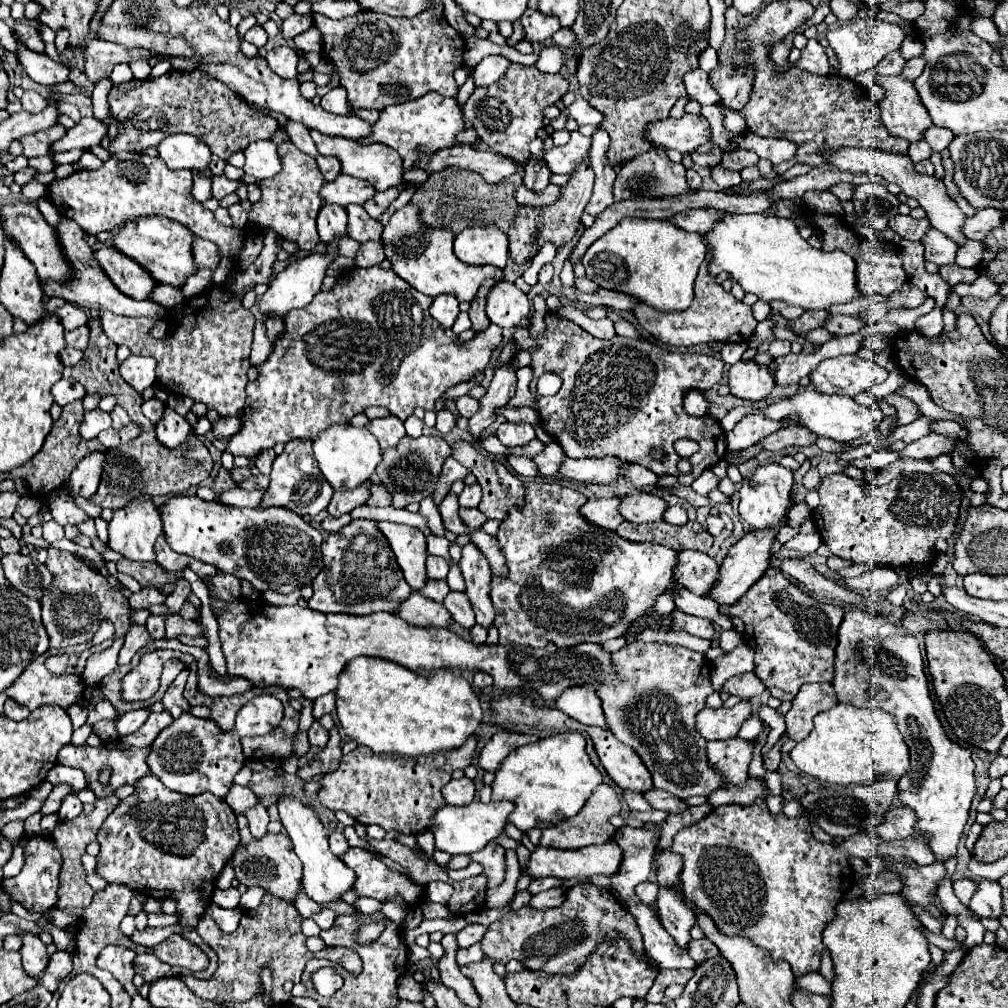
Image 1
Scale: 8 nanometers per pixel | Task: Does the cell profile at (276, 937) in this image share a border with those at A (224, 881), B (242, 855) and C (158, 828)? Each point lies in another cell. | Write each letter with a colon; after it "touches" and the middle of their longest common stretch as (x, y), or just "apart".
A: apart
B: touches (279, 897)
C: touches (199, 919)

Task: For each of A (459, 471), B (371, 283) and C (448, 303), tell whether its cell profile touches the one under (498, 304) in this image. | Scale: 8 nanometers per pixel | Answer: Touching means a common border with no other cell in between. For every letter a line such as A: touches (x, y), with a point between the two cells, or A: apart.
A: apart
B: touches (497, 325)
C: apart

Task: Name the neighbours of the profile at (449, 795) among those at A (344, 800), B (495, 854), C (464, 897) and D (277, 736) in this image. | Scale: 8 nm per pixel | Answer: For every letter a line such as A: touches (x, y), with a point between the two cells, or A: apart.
A: touches (441, 790)
B: apart
C: apart
D: apart

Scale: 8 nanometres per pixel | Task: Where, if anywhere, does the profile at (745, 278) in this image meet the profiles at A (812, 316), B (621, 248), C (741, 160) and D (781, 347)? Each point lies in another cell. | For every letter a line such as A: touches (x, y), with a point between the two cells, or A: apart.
A: touches (816, 310)
B: touches (704, 247)
C: apart
D: apart

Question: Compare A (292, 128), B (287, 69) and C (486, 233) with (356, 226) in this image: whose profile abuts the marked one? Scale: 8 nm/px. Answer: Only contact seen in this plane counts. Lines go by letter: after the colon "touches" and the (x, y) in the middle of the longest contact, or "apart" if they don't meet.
A: apart
B: apart
C: apart

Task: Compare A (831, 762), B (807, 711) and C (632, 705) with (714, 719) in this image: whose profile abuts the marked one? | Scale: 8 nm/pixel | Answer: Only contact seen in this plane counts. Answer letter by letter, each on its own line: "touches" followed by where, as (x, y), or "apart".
A: apart
B: apart
C: touches (695, 725)

